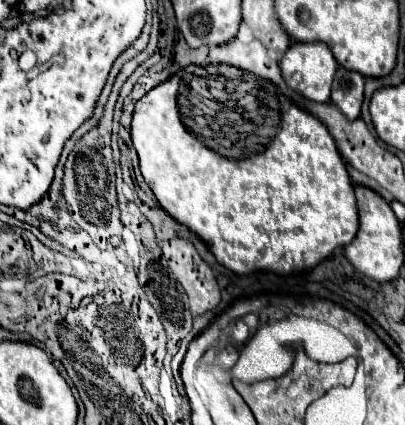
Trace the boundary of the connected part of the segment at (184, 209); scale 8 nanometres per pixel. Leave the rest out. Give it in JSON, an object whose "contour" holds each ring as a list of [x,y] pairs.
{"contour":[[[209,65],[209,71],[205,73],[193,73],[191,69],[177,71],[171,79],[153,87],[147,95],[143,95],[135,103],[131,139],[141,161],[141,173],[145,177],[145,183],[151,187],[159,205],[175,221],[187,225],[197,237],[201,237],[207,243],[209,251],[215,255],[217,263],[231,269],[233,273],[245,275],[245,273],[265,269],[277,275],[289,275],[293,271],[305,271],[305,269],[315,267],[323,259],[327,259],[333,253],[333,249],[351,243],[357,233],[359,217],[357,217],[357,203],[353,195],[353,183],[345,169],[345,161],[341,159],[327,127],[323,127],[323,123],[319,123],[319,119],[315,119],[311,113],[301,111],[289,101],[285,101],[279,95],[279,89],[271,81],[259,79],[257,75],[251,75],[249,71],[239,71],[229,65]]]}

